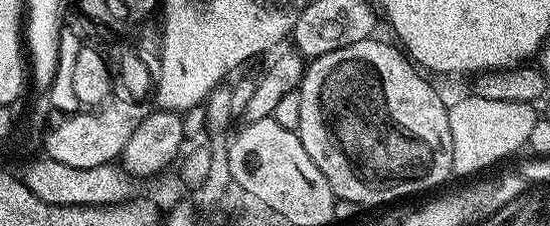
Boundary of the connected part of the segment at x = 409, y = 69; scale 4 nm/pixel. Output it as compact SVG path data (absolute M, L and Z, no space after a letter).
M371 36L360 40L359 43L348 44L347 47L338 48L328 52L327 55L313 59L305 67L302 84L298 90L300 96L300 124L297 128L298 139L304 144L304 152L312 156L312 164L324 172L324 180L332 188L335 199L353 201L361 199L365 206L374 208L381 202L394 202L397 198L406 198L409 194L418 194L421 190L430 190L438 186L446 177L452 174L452 128L448 128L448 106L442 103L440 95L434 91L434 86L429 82L429 77L423 76L416 69L413 62L393 41L377 42L377 37Z

